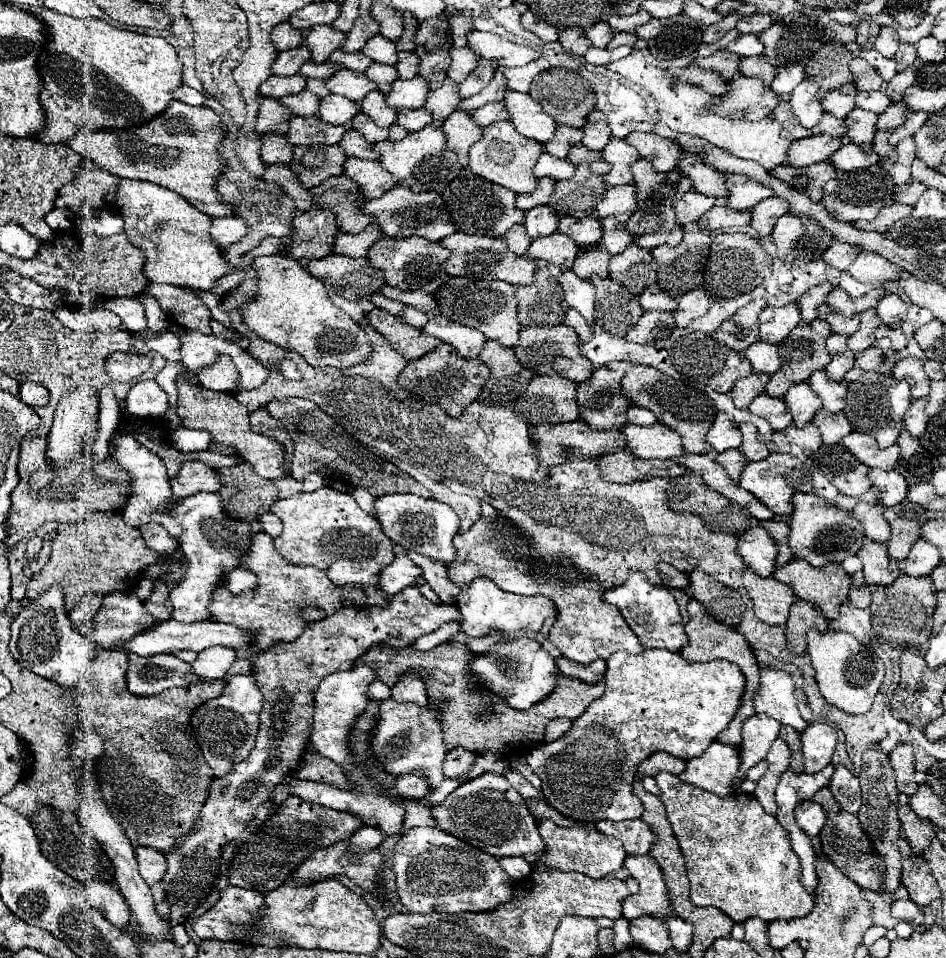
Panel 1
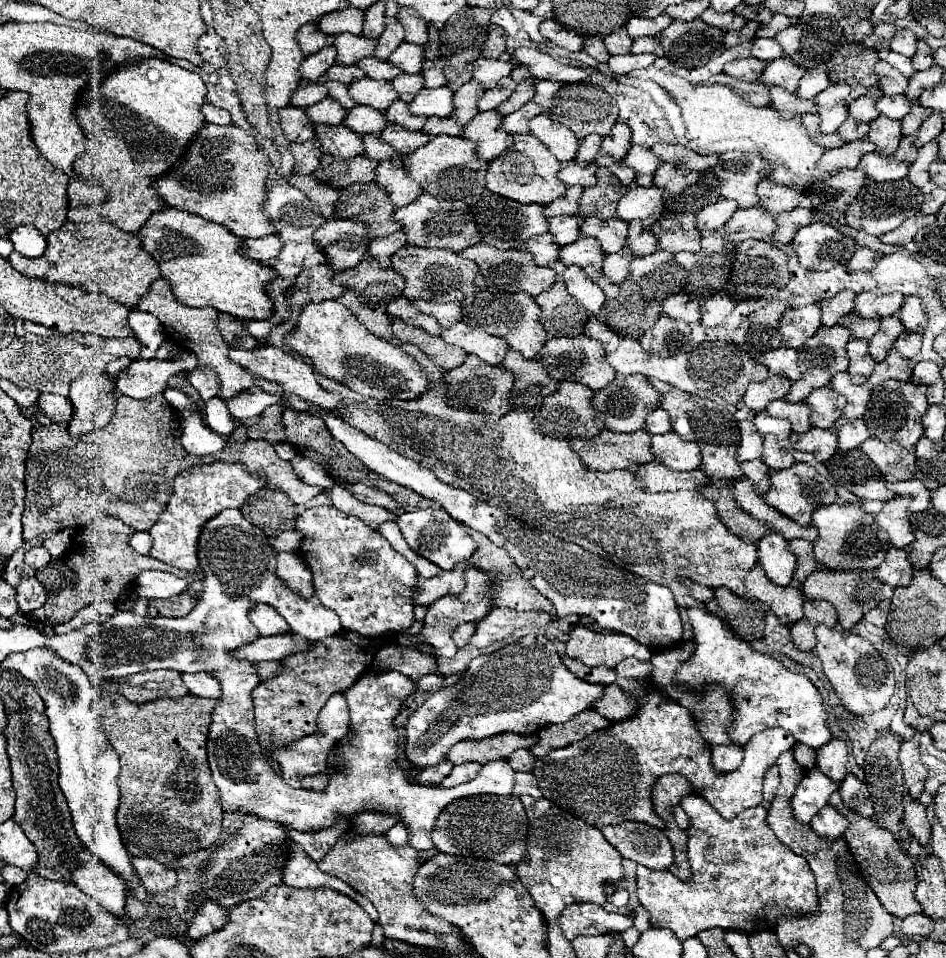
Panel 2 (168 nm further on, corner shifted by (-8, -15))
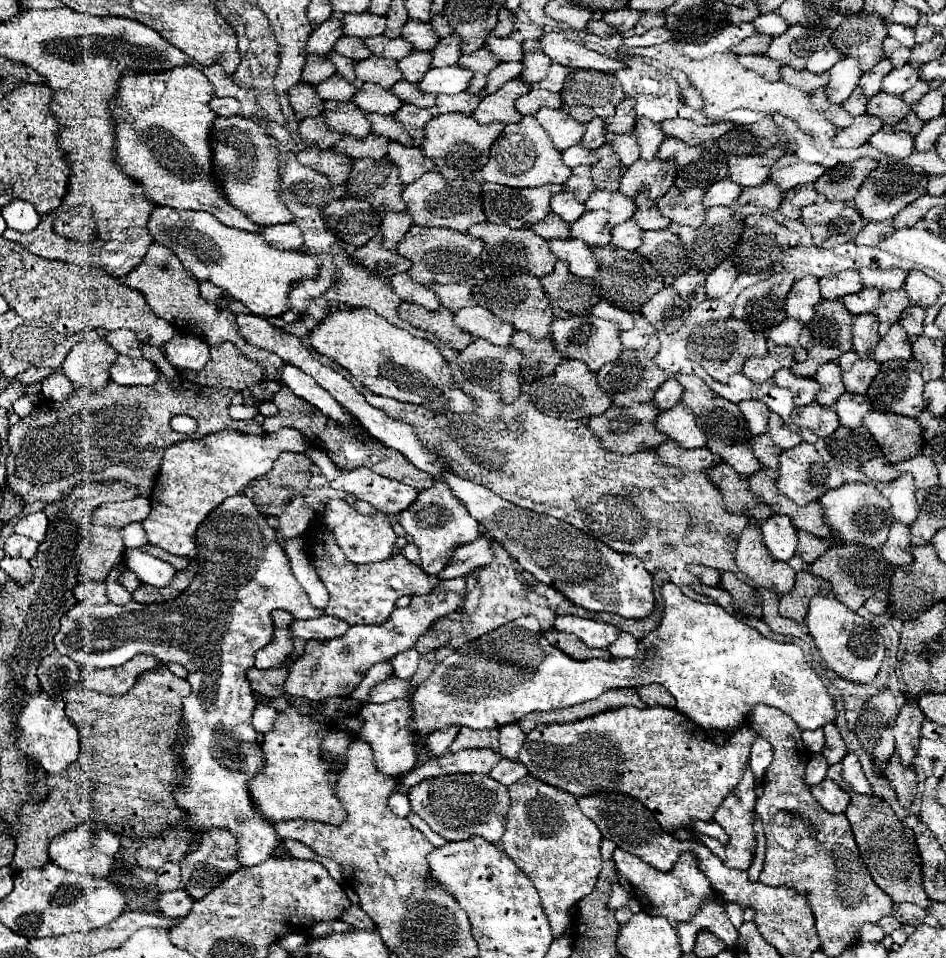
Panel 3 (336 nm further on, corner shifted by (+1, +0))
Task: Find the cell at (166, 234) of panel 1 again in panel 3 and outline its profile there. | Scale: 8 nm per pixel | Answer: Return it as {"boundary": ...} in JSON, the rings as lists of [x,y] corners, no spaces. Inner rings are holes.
{"boundary":[[[156,206],[148,220],[148,230],[156,244],[176,252],[182,266],[198,282],[212,282],[248,306],[252,314],[264,318],[280,316],[288,310],[288,290],[292,282],[318,276],[318,264],[312,256],[296,250],[274,250],[260,234],[230,228],[208,212]]]}

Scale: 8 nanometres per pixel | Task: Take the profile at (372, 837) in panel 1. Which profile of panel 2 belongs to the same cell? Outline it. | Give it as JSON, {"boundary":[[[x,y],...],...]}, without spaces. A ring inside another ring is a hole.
{"boundary":[[[397,823],[395,827],[391,827],[387,831],[387,839],[389,839],[391,845],[397,845],[397,847],[407,843],[407,825],[405,823]]]}

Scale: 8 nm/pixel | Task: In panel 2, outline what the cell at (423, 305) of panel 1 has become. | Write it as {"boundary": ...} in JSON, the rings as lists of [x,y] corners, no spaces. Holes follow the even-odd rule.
{"boundary":[[[413,301],[419,311],[433,315],[445,329],[461,321],[461,305],[459,303],[435,303],[435,301]]]}

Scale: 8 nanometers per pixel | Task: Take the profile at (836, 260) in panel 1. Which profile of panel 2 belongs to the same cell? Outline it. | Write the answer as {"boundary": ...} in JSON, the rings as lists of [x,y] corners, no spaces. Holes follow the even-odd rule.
{"boundary":[[[859,247],[859,249],[855,251],[855,255],[851,257],[851,261],[847,263],[847,267],[851,267],[853,271],[857,271],[857,269],[869,271],[869,269],[873,269],[873,267],[877,265],[877,259],[879,259],[879,257],[881,257],[881,253],[871,251],[871,249],[867,249],[867,247]]]}

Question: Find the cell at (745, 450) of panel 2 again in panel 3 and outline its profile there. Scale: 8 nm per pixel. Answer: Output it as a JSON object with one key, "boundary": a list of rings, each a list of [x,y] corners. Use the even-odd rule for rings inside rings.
{"boundary":[[[742,400],[738,404],[738,408],[742,410],[744,420],[748,422],[748,428],[750,428],[752,436],[758,436],[758,434],[766,432],[770,410],[766,408],[764,402],[760,402],[760,400]]]}

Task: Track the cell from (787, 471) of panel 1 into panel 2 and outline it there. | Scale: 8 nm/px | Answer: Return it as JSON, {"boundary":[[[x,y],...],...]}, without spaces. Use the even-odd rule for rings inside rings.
{"boundary":[[[793,463],[789,469],[775,471],[771,475],[771,491],[765,493],[765,501],[771,507],[775,507],[783,515],[791,517],[799,525],[809,525],[811,523],[811,515],[813,515],[813,511],[817,507],[837,503],[837,499],[839,497],[837,497],[835,487],[823,475],[819,475],[815,471],[815,467],[811,467],[809,463]]]}

